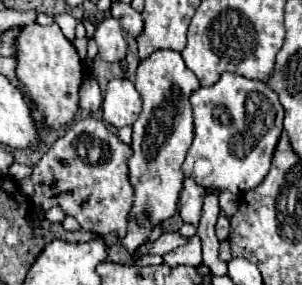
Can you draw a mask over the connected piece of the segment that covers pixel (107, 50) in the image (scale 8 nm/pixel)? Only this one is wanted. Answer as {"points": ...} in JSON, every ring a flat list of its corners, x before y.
{"points":[[114,16,108,20,102,20,96,26,96,42,98,42,98,52,104,60,108,62,120,62,126,56,126,42,124,42,124,32,122,32,122,22]]}

